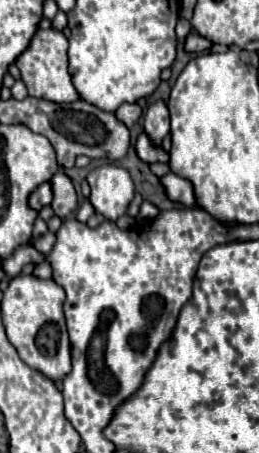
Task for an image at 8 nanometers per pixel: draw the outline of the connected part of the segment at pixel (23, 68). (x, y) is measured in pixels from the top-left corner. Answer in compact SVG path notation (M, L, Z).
M57 29L37 31L35 37L31 39L31 45L19 55L17 67L31 97L47 99L53 103L71 103L79 99L67 71L67 37L61 31Z

